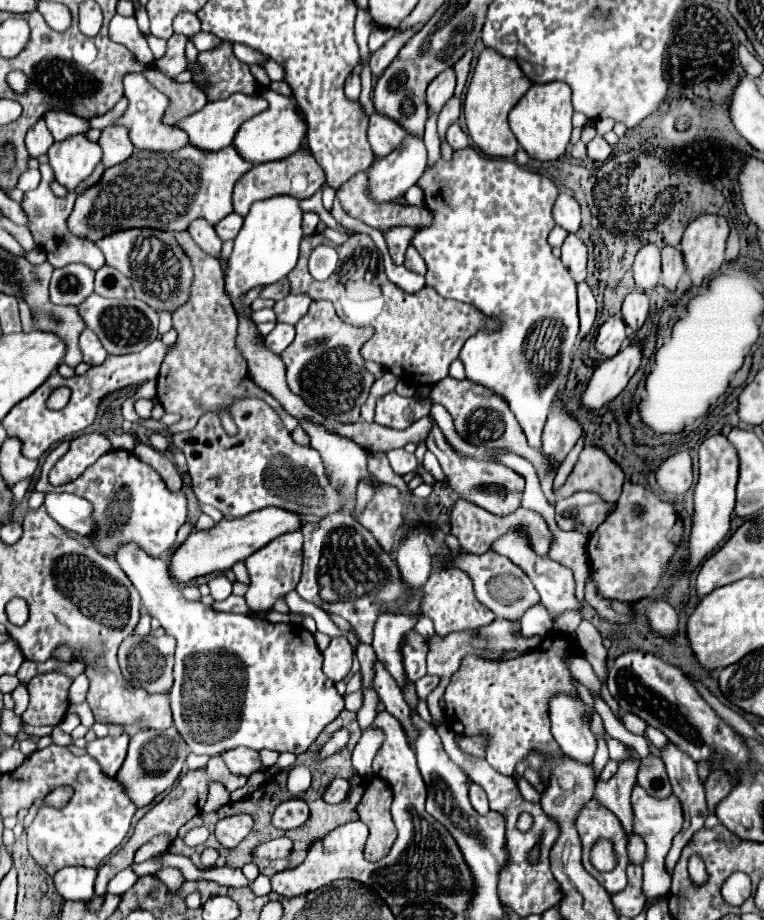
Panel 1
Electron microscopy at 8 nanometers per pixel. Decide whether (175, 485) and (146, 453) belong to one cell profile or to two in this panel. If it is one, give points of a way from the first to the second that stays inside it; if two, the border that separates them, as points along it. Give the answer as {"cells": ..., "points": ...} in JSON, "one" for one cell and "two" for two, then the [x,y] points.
{"cells":"one","points":[[163,469]]}

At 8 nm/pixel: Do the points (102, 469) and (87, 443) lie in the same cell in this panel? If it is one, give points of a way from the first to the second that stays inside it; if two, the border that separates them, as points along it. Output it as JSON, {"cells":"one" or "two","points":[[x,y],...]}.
{"cells":"two","points":[[53,486],[65,485],[74,481],[102,455],[114,450]]}

